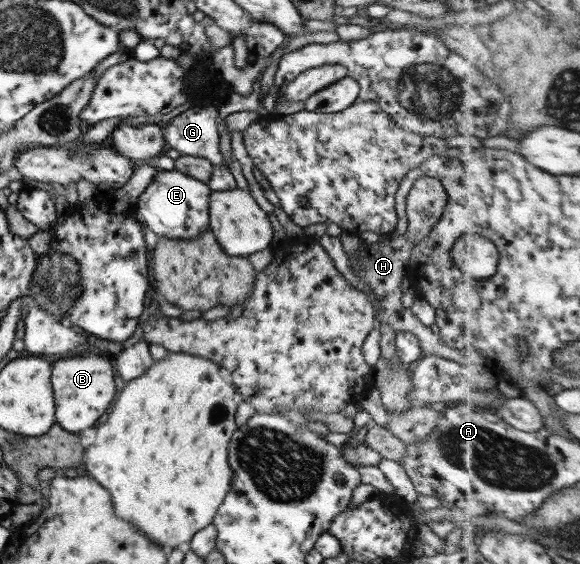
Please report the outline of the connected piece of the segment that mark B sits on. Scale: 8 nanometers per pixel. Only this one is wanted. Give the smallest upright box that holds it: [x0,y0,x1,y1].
[50,353,116,434]

